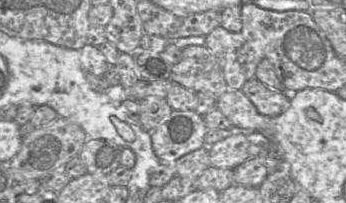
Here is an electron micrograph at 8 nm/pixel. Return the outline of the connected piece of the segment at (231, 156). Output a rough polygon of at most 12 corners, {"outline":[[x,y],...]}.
{"outline":[[246,133],[209,147],[210,166],[233,170],[248,160]]}

